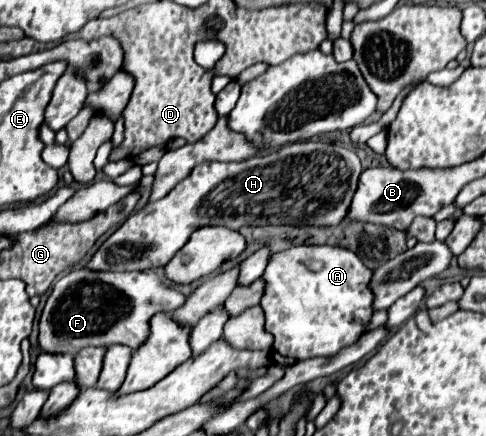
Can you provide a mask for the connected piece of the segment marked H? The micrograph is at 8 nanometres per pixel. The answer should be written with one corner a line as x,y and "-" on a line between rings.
292,142
274,152
254,156
242,162
206,162
198,164
190,176
186,176
170,194
162,200
144,206
132,214
92,256
88,262
90,270
156,270
168,264
168,260
190,240
192,232
202,226
226,226
240,230
244,226
338,226
346,216
352,196
358,186
362,166
354,150
338,146
334,142

